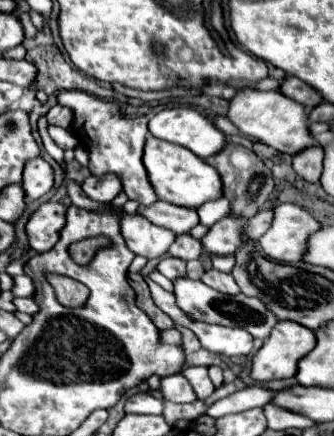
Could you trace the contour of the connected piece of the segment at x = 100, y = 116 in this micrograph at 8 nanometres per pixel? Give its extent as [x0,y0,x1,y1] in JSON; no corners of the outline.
[57,90,159,206]

